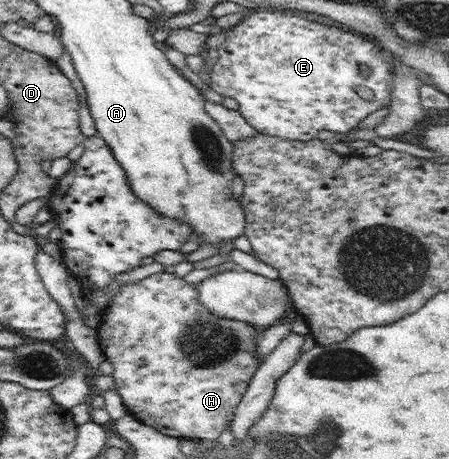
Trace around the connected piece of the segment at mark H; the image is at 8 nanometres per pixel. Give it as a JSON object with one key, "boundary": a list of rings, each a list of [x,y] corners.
{"boundary":[[[165,271],[119,286],[101,315],[99,346],[113,364],[115,389],[128,412],[167,436],[196,441],[218,439],[225,425],[232,423],[235,409],[261,365],[254,325],[215,316],[201,304],[195,286]]]}

